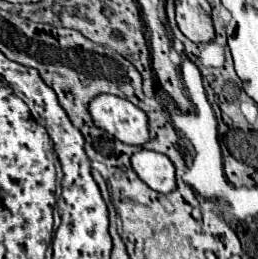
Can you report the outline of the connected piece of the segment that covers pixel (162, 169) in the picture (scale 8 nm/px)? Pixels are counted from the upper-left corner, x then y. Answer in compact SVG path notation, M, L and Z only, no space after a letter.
M141 149L131 157L133 171L155 191L171 193L177 189L175 165L163 153Z

